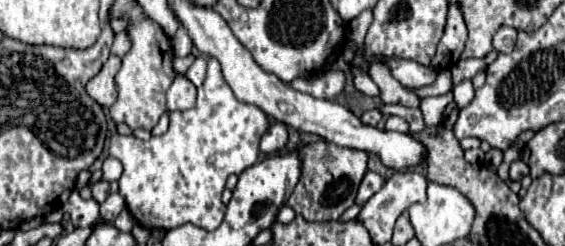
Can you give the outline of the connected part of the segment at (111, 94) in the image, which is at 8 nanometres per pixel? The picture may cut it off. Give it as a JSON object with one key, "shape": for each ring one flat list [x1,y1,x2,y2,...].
{"shape":[[109,56,101,72,93,80,87,82,87,94,101,106,109,108,117,100,117,84,115,84,117,70,121,70,121,58]]}

